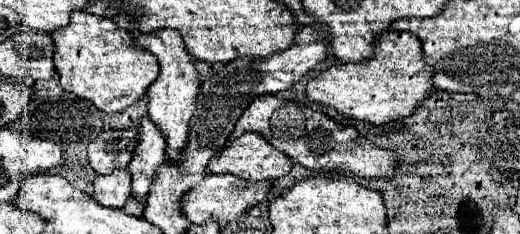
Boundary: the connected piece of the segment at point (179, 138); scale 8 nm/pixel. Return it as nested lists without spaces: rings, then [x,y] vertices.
[[[134,24],[130,26],[130,32],[136,34],[136,44],[150,54],[158,58],[160,74],[154,80],[154,84],[148,88],[148,114],[154,120],[154,124],[162,130],[166,136],[166,154],[168,158],[178,158],[186,136],[188,136],[188,122],[196,108],[196,96],[198,96],[198,72],[194,68],[194,58],[186,52],[180,32],[176,30],[160,30],[154,34],[140,34],[136,32]]]

